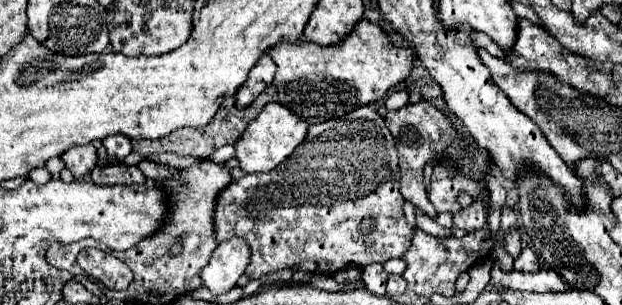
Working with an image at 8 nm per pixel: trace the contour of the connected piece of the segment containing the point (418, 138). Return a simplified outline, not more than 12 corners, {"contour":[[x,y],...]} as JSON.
{"contour":[[428,101],[388,111],[400,193],[436,219],[424,165],[456,165],[486,187],[494,163]]}

